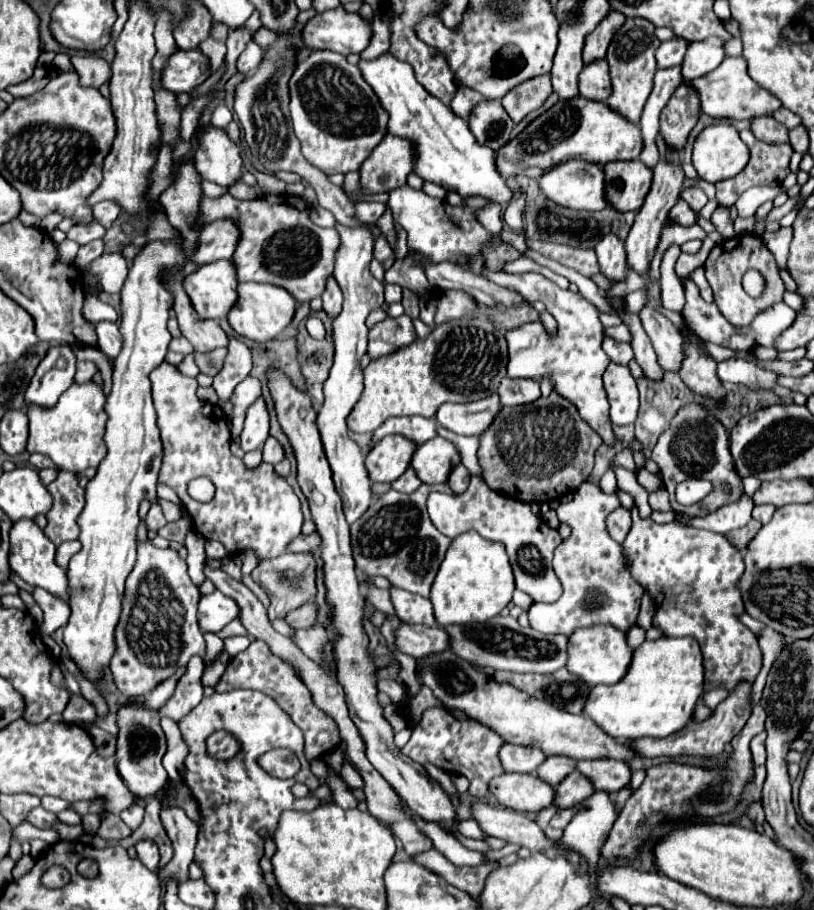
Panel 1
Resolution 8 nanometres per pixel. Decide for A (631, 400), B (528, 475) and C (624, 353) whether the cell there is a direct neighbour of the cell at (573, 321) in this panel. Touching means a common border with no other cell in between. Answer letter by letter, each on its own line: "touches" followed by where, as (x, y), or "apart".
A: touches (606, 394)
B: touches (580, 413)
C: touches (604, 350)

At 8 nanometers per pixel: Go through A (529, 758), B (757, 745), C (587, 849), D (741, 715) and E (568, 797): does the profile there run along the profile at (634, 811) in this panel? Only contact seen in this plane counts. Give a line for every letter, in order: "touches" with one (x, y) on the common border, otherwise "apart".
A: apart
B: touches (749, 747)
C: touches (606, 838)
D: touches (743, 725)
E: apart

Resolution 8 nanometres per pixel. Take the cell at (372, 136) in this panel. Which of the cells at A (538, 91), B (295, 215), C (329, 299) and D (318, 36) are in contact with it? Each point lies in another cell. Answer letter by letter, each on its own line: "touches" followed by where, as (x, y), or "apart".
A: apart
B: apart
C: apart
D: touches (329, 50)

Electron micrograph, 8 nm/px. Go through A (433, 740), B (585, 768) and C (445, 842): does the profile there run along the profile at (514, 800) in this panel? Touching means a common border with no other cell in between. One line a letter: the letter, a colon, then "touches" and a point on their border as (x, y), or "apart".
A: touches (490, 780)
B: apart
C: apart

